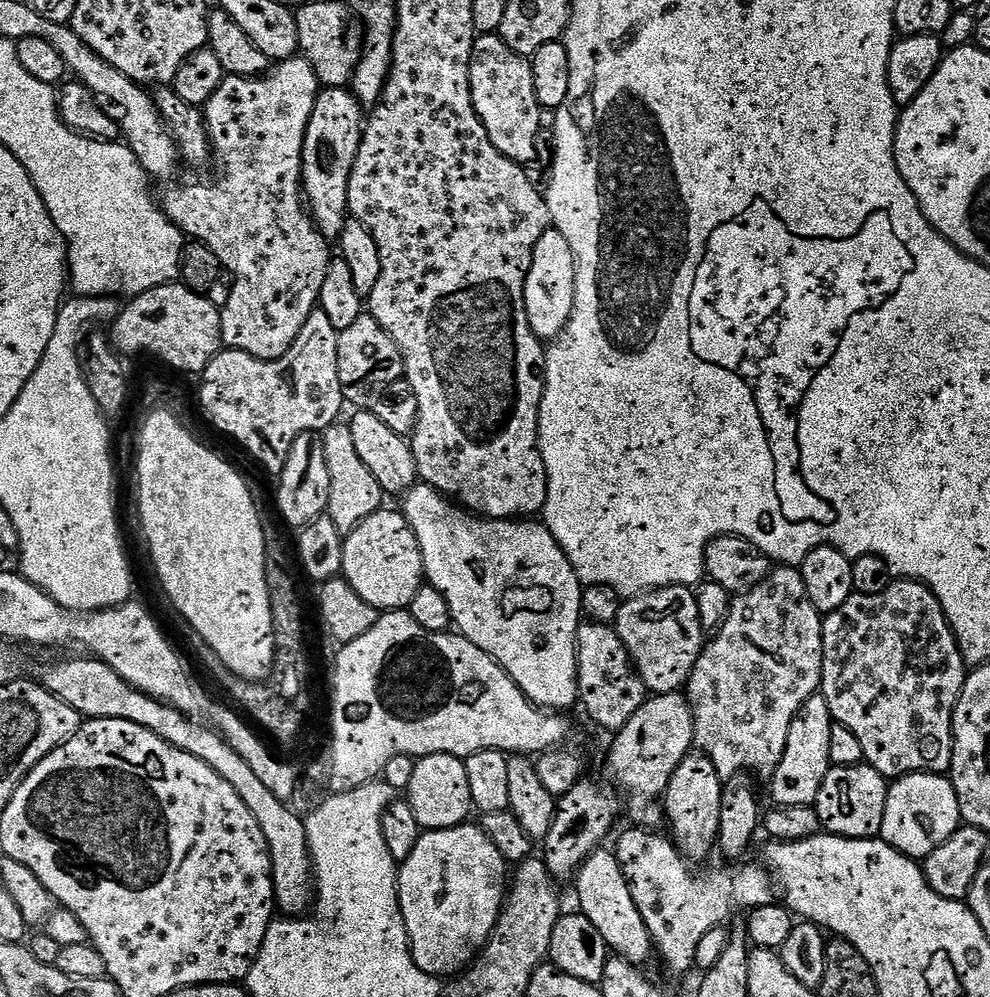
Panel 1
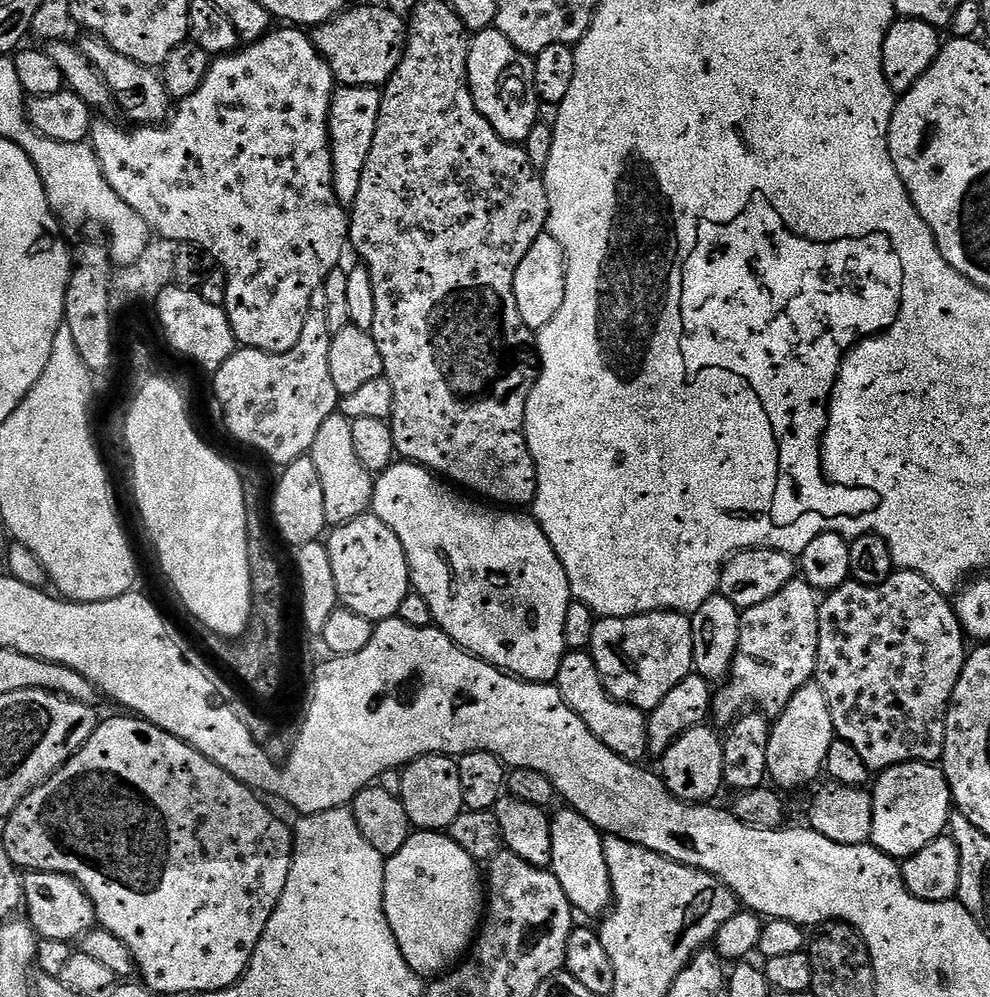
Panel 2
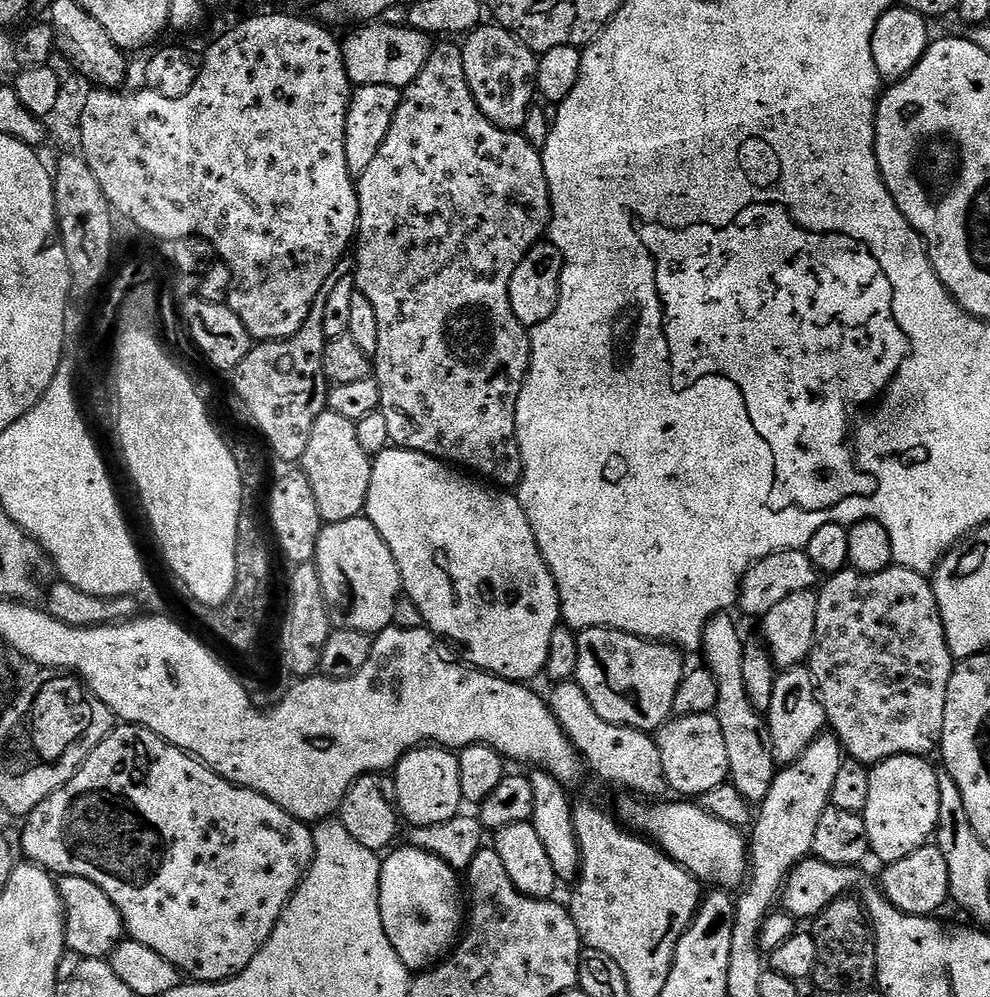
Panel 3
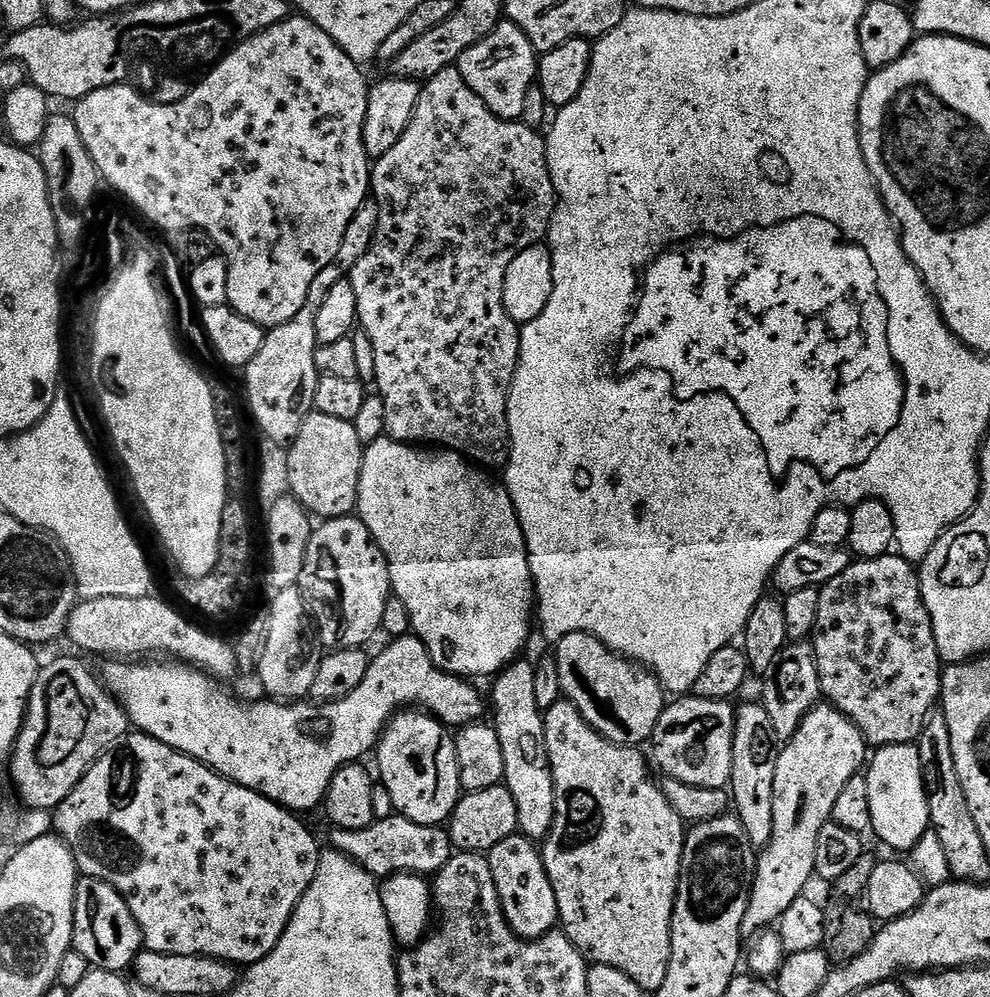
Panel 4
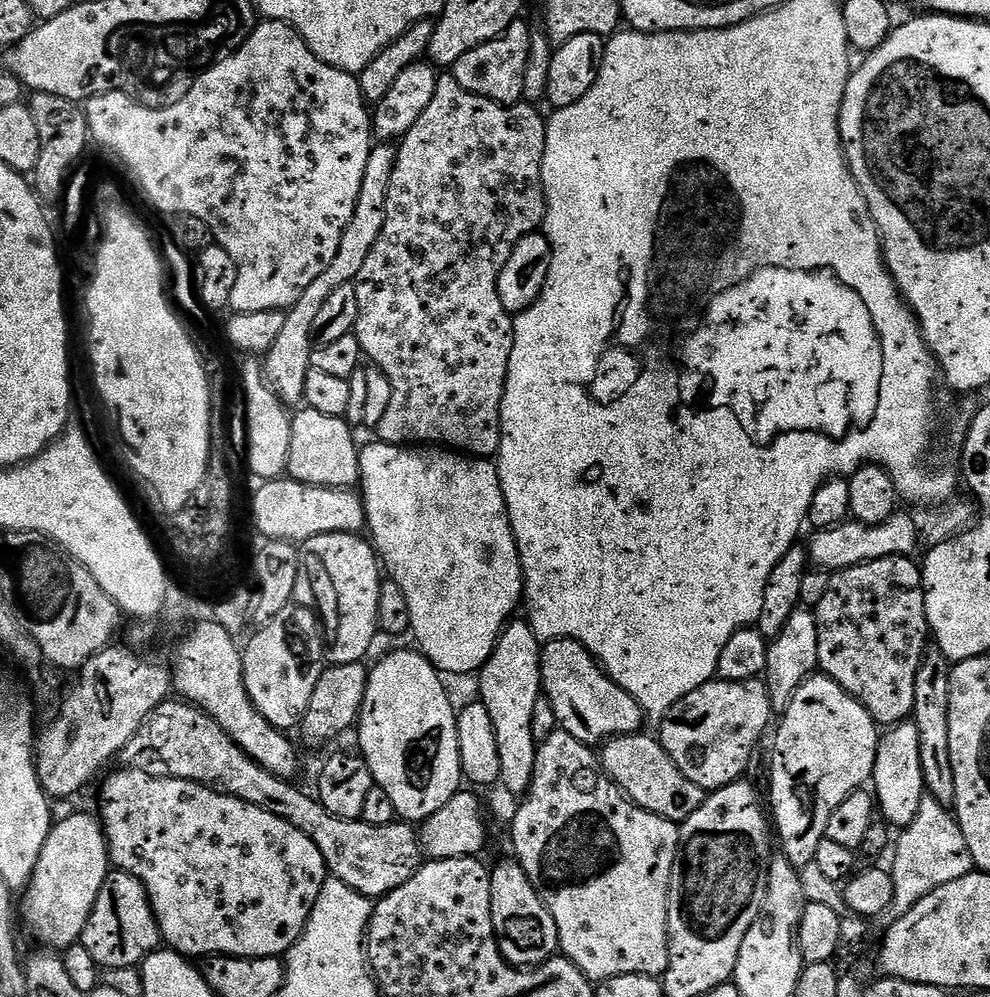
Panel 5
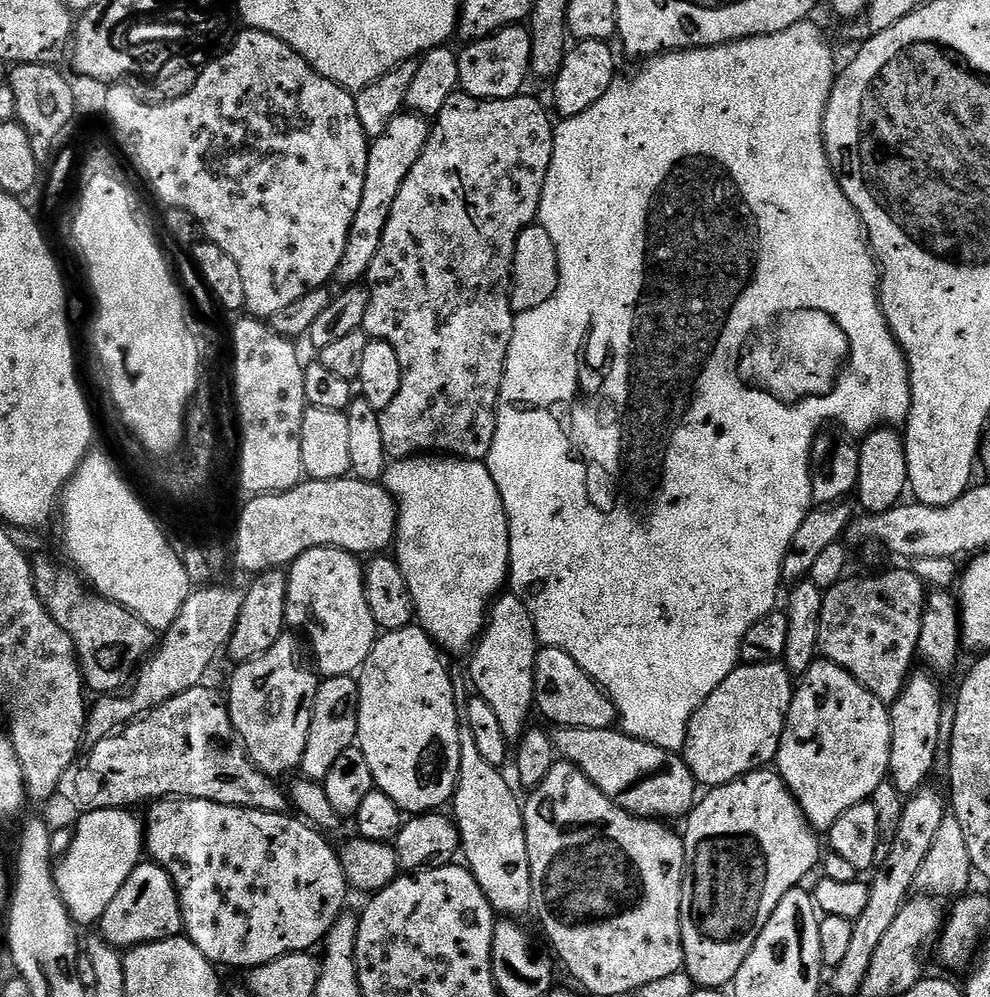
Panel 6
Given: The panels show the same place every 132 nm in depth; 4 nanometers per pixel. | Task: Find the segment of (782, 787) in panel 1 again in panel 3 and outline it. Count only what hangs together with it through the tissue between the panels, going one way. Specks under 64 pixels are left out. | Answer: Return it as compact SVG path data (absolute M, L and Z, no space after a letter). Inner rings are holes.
M797 666L781 671L776 677L774 698L766 713L772 749L777 765L787 766L814 743L816 737L825 731L824 707L820 705L816 691L816 679L807 667Z

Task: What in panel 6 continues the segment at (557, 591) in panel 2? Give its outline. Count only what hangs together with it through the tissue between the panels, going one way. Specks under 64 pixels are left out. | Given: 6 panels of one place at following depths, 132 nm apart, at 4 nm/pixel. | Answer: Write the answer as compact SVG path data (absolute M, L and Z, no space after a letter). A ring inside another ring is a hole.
M447 454L410 456L406 460L392 460L385 467L382 483L392 493L398 505L394 559L396 565L402 570L402 578L406 582L408 593L412 596L415 619L418 621L419 627L427 633L429 639L434 641L445 653L460 652L470 640L475 641L477 639L478 631L485 621L490 601L503 589L500 587L505 587L508 579L508 519L504 514L498 488L494 486L494 480L490 478L487 463L484 460L462 460L459 456L449 456Z

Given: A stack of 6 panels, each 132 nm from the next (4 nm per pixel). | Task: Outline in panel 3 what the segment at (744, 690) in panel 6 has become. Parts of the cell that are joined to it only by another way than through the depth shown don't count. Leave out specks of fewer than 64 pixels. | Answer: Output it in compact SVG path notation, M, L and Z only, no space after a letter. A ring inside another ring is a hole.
M703 712L669 719L659 729L655 741L662 754L662 770L668 780L668 788L681 797L705 796L710 790L714 790L714 786L722 786L729 779L726 738L722 738L722 726L718 726L715 714Z

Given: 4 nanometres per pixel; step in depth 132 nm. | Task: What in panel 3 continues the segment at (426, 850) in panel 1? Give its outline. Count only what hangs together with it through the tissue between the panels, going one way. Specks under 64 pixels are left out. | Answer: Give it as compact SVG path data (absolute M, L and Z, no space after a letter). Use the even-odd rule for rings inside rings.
M397 847L383 857L380 913L386 938L390 938L390 946L394 946L394 954L402 958L409 973L419 974L447 957L461 935L462 917L465 915L460 905L462 880L454 869L442 862L442 858L426 850L403 847Z

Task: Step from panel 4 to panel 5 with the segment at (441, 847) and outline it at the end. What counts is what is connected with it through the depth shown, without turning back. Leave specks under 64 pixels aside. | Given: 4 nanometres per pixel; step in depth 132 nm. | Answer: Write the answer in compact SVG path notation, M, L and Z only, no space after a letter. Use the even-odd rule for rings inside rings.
M165 702L154 709L140 728L140 733L128 744L127 755L144 756L153 752L169 776L193 780L250 802L305 832L318 846L324 865L335 879L346 882L363 896L379 898L398 890L418 871L422 863L417 829L408 822L393 822L386 826L370 826L363 820L339 820L320 805L319 799L307 796L291 780L267 772L232 741L212 717L194 704Z

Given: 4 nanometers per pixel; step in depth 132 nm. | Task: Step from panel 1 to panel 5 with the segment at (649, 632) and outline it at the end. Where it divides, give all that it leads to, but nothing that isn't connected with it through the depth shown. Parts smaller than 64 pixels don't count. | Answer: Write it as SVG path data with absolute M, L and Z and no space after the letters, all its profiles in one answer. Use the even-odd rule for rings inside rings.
M550 640L541 647L540 682L543 695L554 706L557 725L589 746L614 736L635 736L646 723L635 698L615 684L577 640Z

